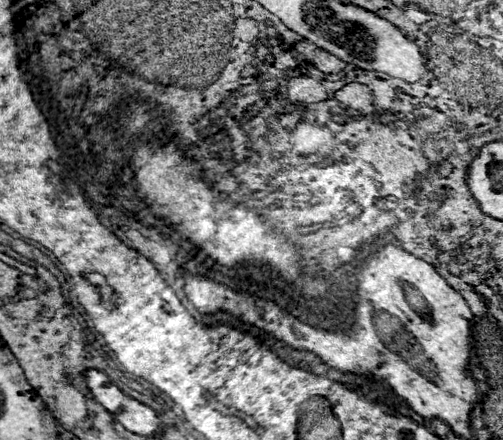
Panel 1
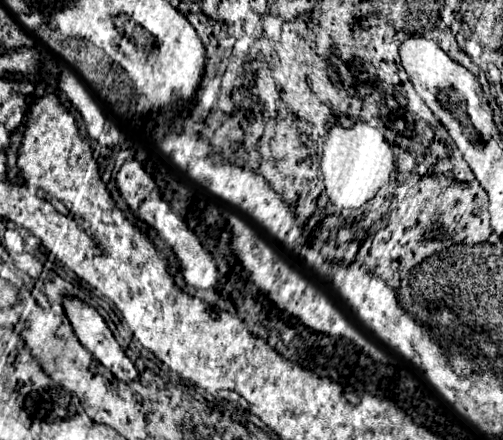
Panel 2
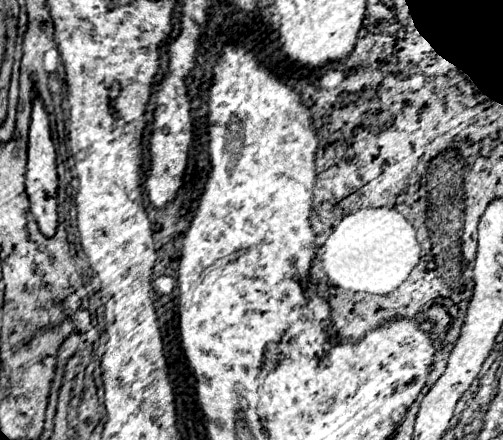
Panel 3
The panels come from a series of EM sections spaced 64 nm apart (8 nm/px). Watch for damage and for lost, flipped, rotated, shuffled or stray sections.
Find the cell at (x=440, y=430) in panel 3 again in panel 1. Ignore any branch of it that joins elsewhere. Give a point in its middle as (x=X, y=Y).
(x=365, y=40)

